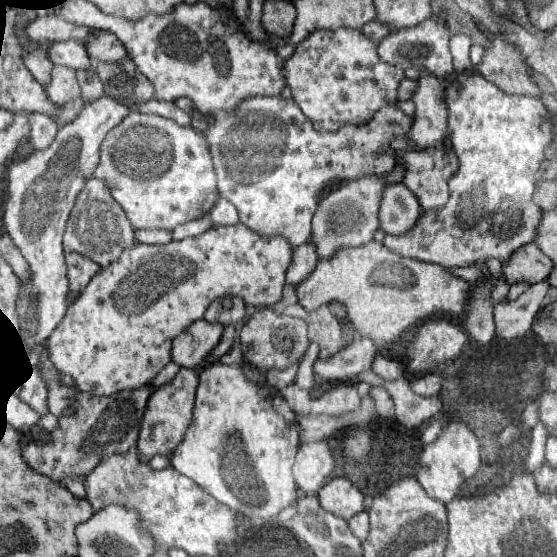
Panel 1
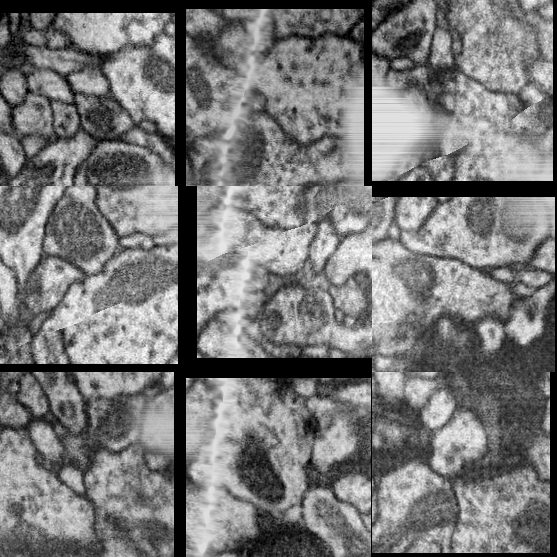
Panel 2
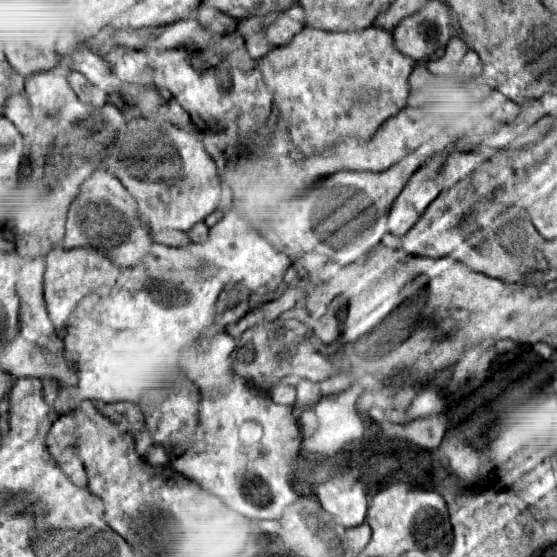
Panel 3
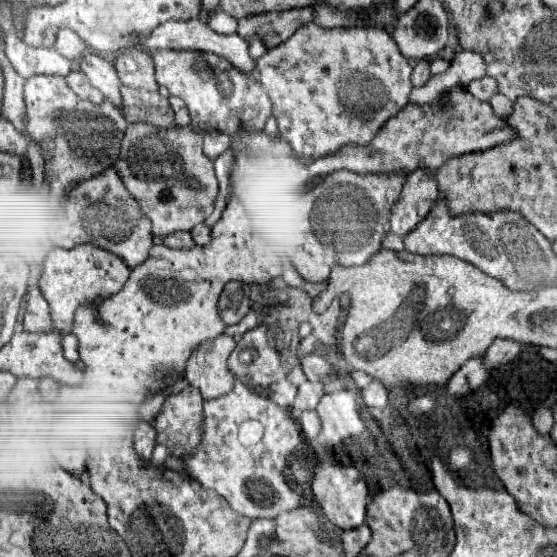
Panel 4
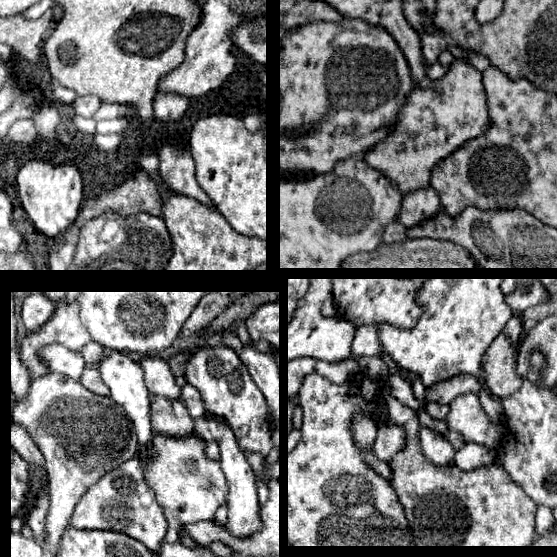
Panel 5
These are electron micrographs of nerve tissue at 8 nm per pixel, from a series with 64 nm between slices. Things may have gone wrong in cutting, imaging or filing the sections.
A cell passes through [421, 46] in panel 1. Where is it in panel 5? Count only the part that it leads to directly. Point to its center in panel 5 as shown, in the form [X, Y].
[419, 1]

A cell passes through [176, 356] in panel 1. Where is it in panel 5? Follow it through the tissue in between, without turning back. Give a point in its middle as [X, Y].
[500, 362]

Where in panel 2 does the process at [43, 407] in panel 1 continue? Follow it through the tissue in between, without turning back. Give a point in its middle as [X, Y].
[31, 395]

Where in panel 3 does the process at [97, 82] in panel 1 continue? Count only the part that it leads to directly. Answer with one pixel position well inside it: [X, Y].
[84, 90]

